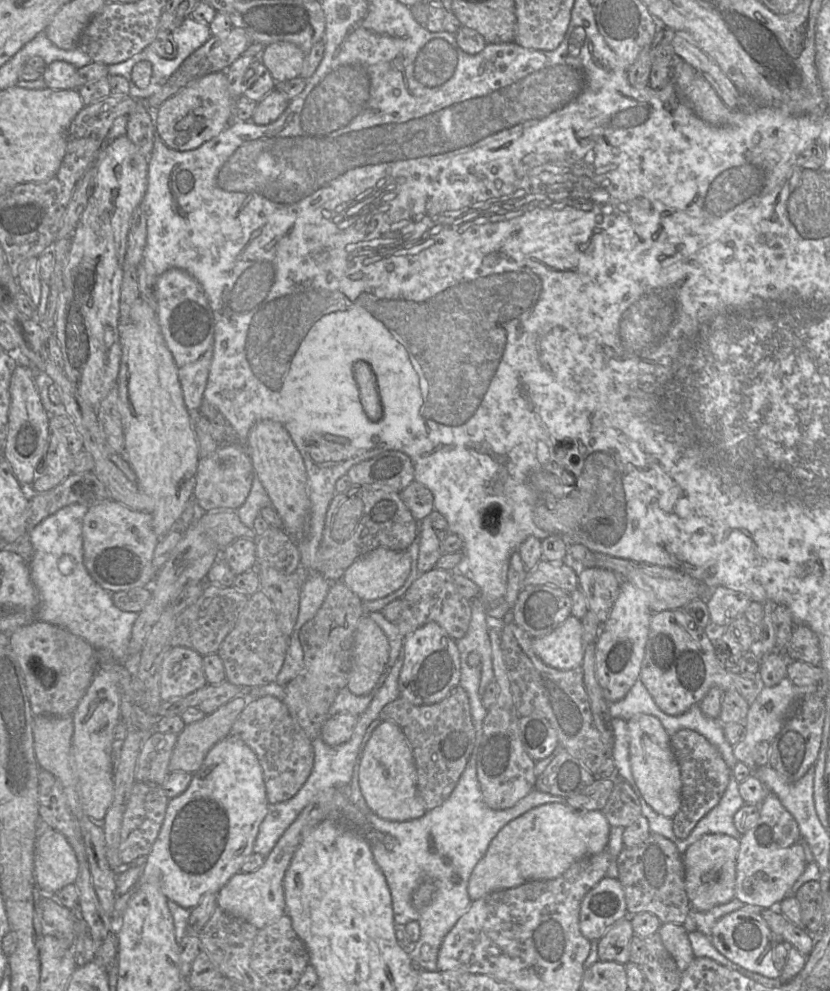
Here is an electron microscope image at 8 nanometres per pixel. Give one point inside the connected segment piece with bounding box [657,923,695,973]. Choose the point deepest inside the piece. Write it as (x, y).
(674, 937)

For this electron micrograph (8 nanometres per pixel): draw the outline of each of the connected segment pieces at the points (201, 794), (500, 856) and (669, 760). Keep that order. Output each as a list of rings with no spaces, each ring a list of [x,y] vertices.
[[[230,734],[208,751],[199,771],[191,774],[188,788],[168,802],[160,832],[136,886],[116,898],[117,922],[139,884],[157,883],[168,900],[191,910],[206,893],[218,893],[254,852],[259,826],[269,805],[262,767],[255,752]]]
[[[547,803],[506,824],[492,839],[468,882],[472,901],[526,882],[561,876],[578,860],[607,849],[611,826],[601,811],[577,811],[567,804]]]
[[[638,714],[627,720],[629,758],[634,781],[645,801],[657,813],[673,818],[681,806],[680,768],[670,743],[670,735],[654,716]]]

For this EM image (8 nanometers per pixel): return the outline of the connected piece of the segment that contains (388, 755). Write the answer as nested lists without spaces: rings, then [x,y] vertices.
[[[376,720],[366,730],[356,764],[361,793],[372,812],[391,821],[408,821],[423,816],[427,809],[417,785],[412,749],[401,727],[393,720]]]

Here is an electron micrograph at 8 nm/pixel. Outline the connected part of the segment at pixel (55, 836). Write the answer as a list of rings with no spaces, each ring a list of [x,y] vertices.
[[[51,829],[37,839],[34,857],[34,877],[38,889],[56,894],[66,885],[75,883],[79,862],[66,837]]]

